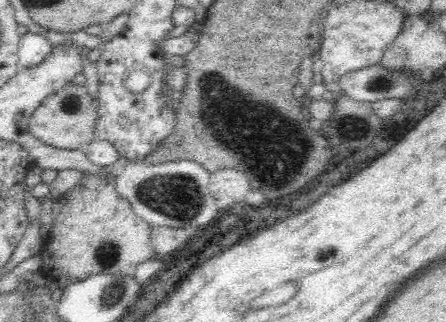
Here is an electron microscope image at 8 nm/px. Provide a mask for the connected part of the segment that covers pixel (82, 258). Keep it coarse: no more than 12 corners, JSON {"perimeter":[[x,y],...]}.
{"perimeter":[[84,173],[40,248],[72,283],[134,276],[151,225],[108,178]]}

